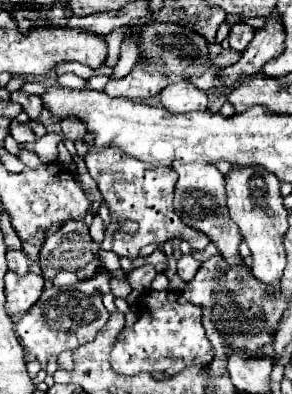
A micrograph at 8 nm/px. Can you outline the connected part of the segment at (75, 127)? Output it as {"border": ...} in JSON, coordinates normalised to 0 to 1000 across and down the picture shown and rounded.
{"border":[[[212,305],[212,335],[219,335],[219,350],[240,350],[240,355],[281,355],[288,340],[295,340],[295,325],[288,315],[274,315],[274,305]]]}

